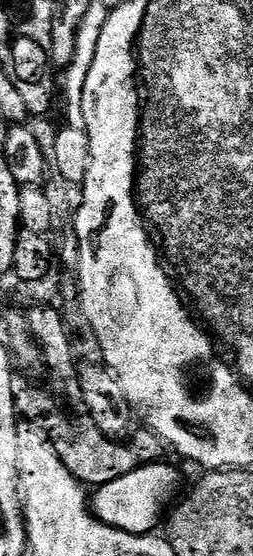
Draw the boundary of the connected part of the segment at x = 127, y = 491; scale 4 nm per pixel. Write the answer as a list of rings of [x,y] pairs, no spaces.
[[[140,464],[116,482],[97,487],[92,496],[92,511],[98,520],[116,529],[122,529],[134,536],[151,535],[162,514],[169,509],[168,504],[175,498],[180,488],[180,474],[168,464]]]

